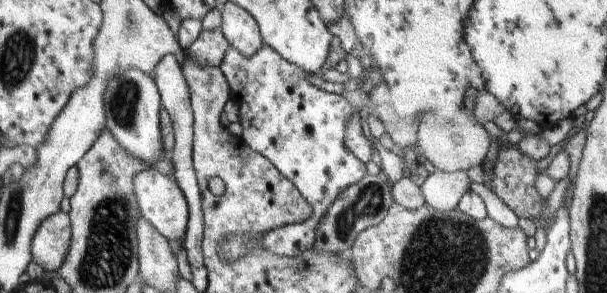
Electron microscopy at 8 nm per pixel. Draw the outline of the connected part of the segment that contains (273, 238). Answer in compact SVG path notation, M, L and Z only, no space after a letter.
M266 43L252 57L244 57L242 53L238 53L236 48L230 45L219 68L229 85L230 91L234 96L238 95L240 97L240 99L236 99L236 103L238 103L239 109L239 122L243 129L240 138L244 148L254 150L271 161L274 167L298 189L302 197L310 204L312 211L306 221L286 224L264 233L257 241L257 245L274 255L298 257L302 251L312 248L315 244L316 225L318 225L320 218L326 215L332 207L332 203L348 187L356 185L362 177L366 177L366 164L356 159L344 143L348 119L350 119L350 115L354 115L354 107L341 94L330 93L313 85L309 78L317 76L316 73L308 73L294 63L282 59Z

